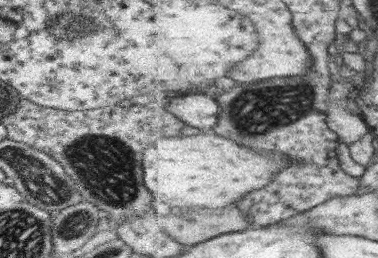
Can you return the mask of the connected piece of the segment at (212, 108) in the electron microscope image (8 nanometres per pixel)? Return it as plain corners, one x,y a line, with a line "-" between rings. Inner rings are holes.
188,92
174,94
170,112
187,124
187,128
211,128
219,124
220,104
215,96

